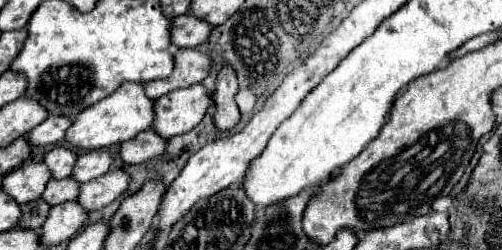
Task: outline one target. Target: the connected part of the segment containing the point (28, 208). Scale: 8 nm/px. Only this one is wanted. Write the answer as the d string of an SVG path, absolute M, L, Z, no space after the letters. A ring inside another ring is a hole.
M33 200L33 202L27 202L21 206L21 218L19 218L19 228L23 230L33 230L33 232L39 232L45 218L47 218L47 212L49 212L49 206L41 200Z

